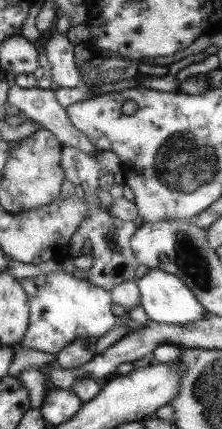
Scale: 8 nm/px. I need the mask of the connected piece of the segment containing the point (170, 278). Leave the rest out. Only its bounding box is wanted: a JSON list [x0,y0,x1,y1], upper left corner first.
[136,269,205,326]

